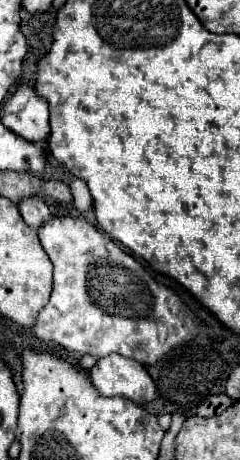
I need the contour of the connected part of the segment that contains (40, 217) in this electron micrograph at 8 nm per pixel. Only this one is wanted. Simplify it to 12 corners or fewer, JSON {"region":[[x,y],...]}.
{"region":[[39,196],[19,200],[27,226],[37,230],[51,218],[49,206]]}

